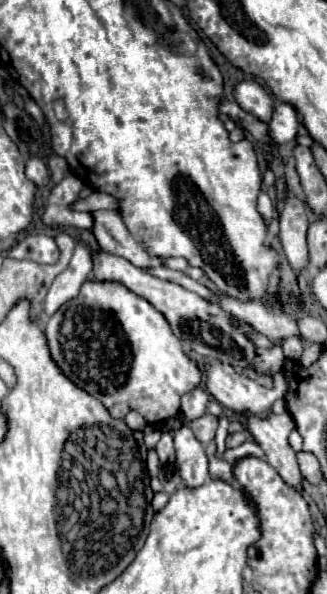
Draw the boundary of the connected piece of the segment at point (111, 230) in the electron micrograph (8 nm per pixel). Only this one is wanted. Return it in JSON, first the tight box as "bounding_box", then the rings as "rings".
{"bounding_box":[91,210,165,268],"rings":[[[95,210],[91,214],[93,214],[93,234],[105,252],[121,256],[139,268],[155,268],[165,264],[165,258],[151,256],[147,248],[129,234],[117,210]]]}

